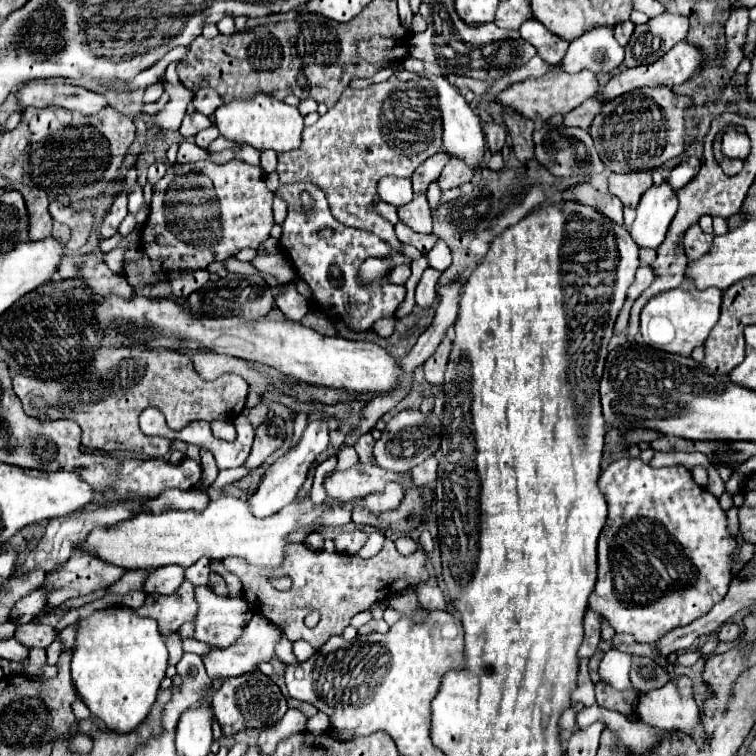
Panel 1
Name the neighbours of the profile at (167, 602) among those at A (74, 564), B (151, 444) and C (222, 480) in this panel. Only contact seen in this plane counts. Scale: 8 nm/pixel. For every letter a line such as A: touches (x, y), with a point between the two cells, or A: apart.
A: apart
B: apart
C: apart

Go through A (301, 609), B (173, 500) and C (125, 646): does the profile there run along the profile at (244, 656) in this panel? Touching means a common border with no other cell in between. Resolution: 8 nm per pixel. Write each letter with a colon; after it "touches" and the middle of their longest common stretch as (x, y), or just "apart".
A: touches (270, 621)
B: apart
C: apart

